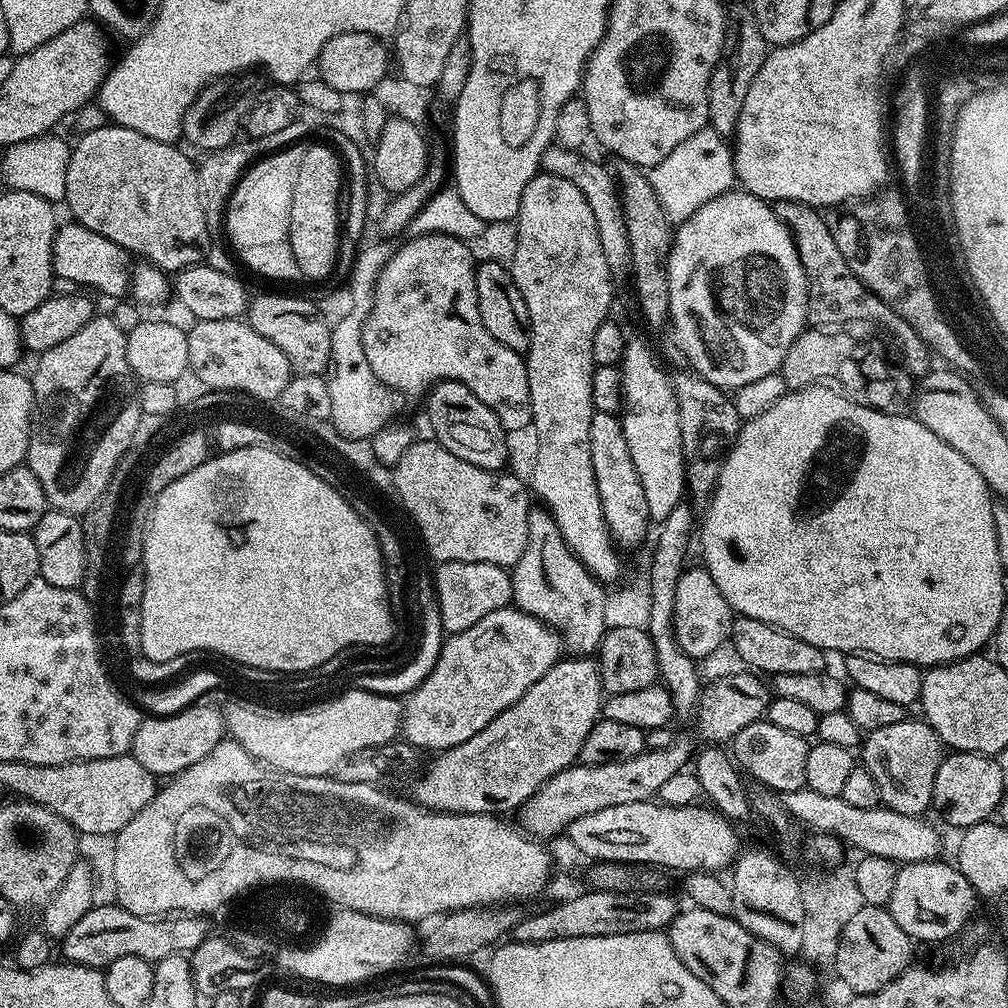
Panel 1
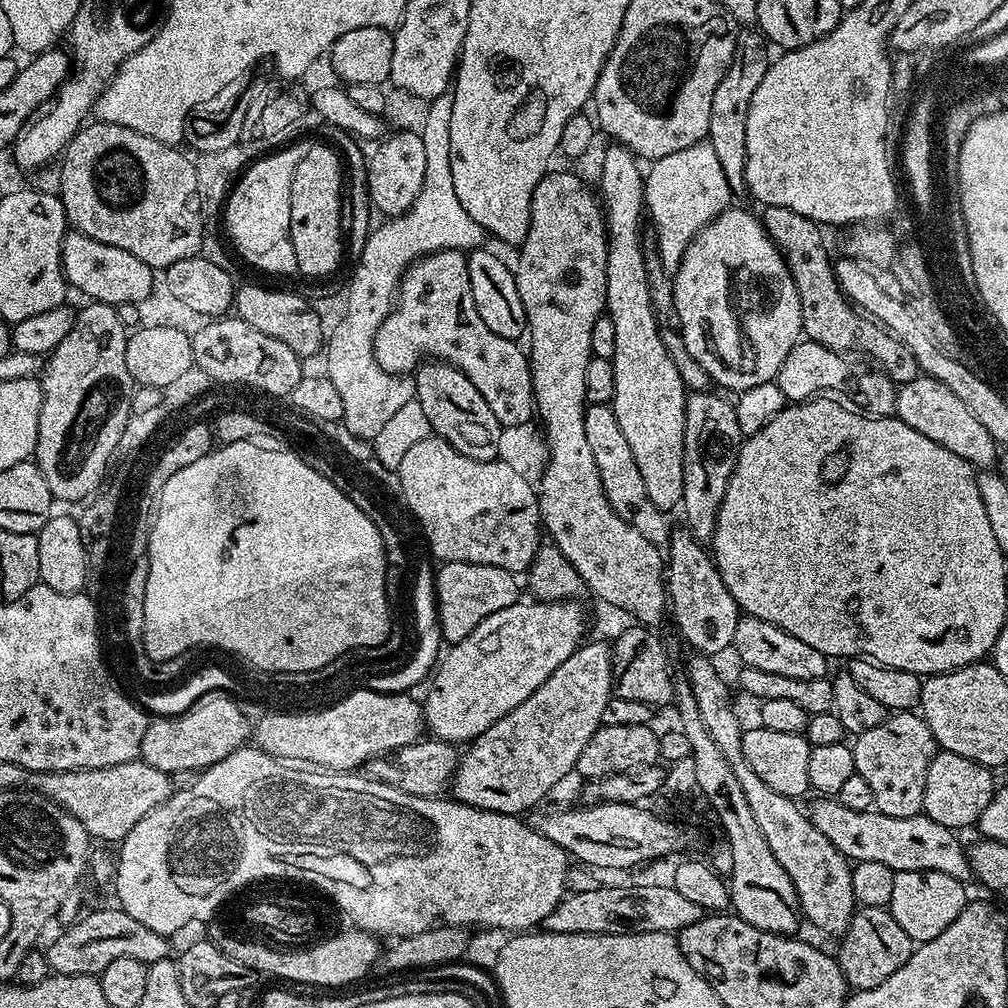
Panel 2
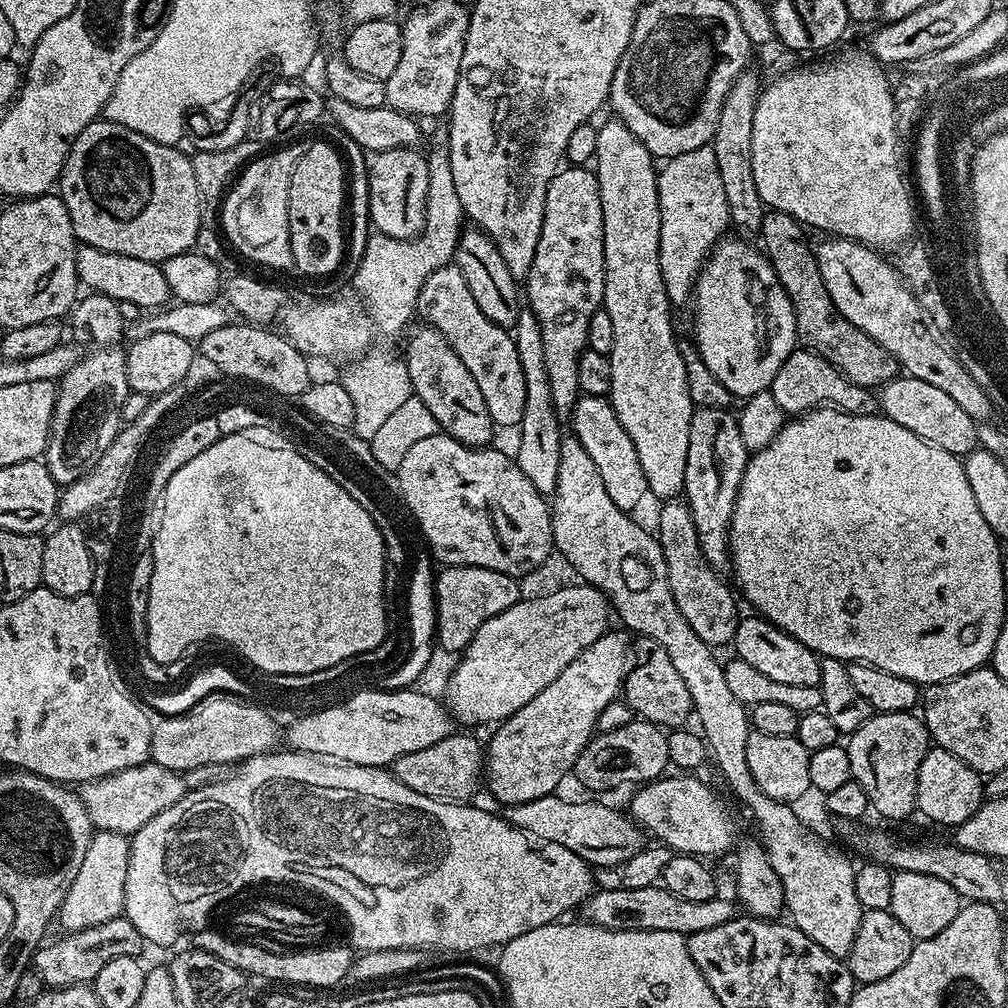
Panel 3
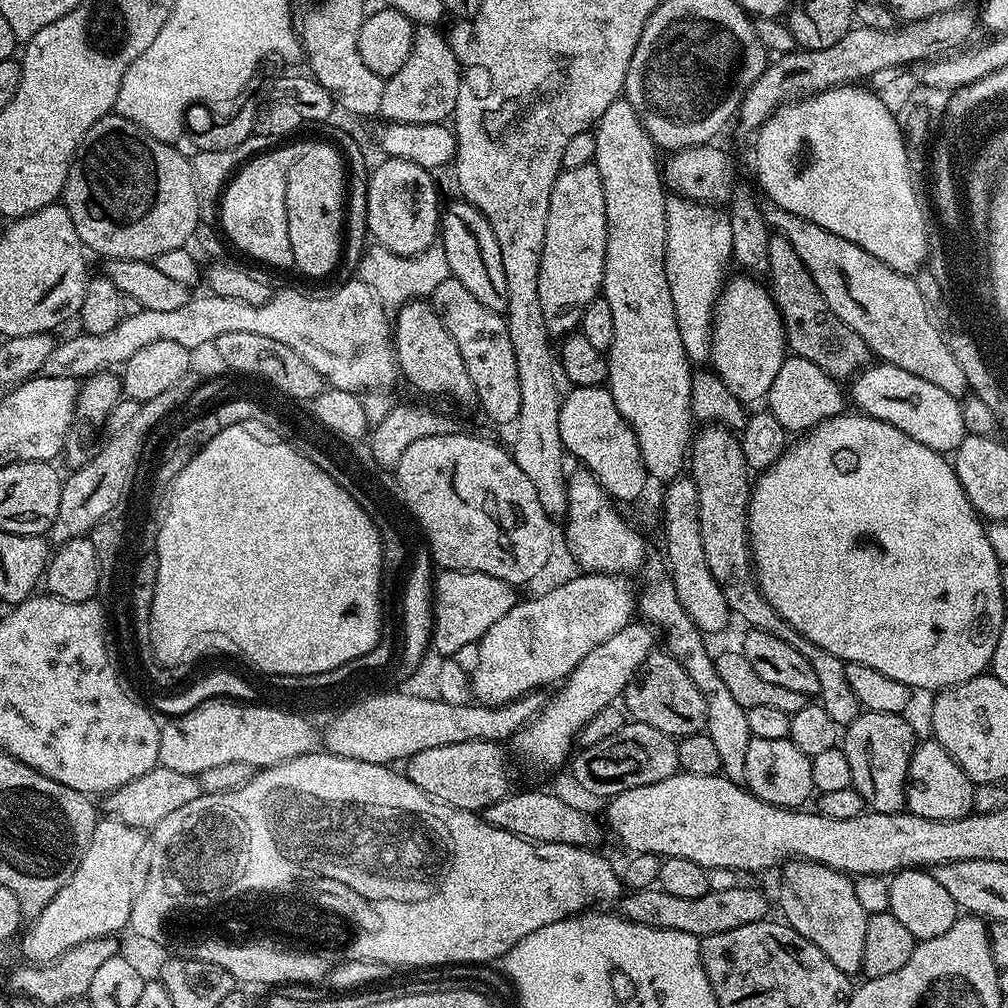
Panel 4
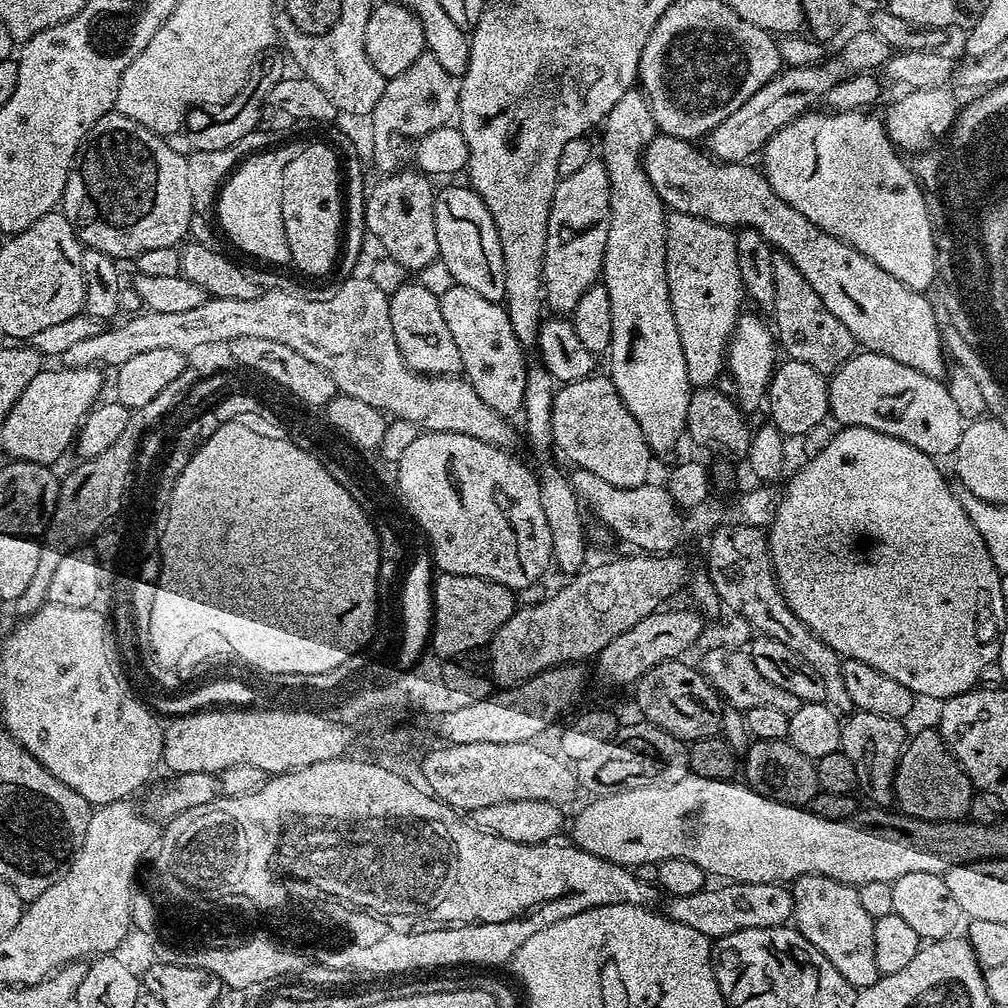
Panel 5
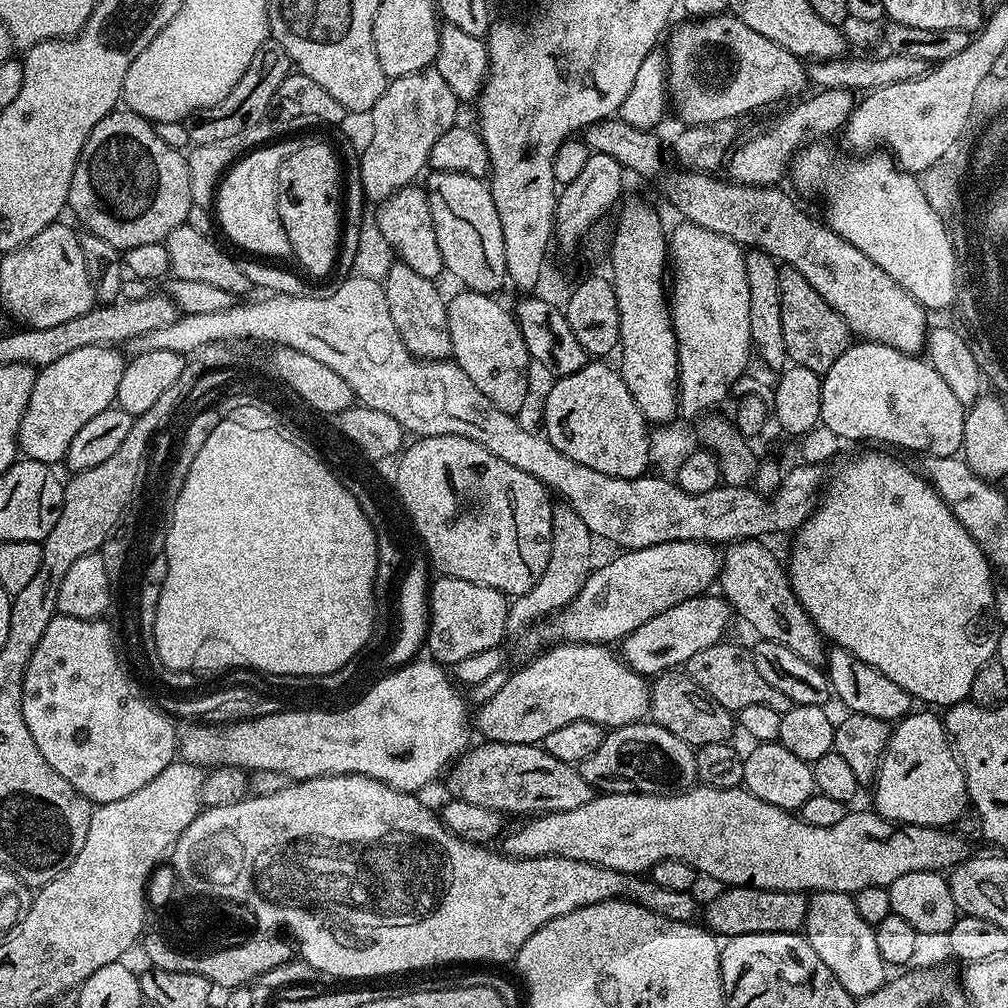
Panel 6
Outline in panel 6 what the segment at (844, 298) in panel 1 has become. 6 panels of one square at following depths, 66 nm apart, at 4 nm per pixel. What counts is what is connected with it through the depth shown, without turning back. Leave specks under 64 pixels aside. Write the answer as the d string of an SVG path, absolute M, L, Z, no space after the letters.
M781 267L780 293L782 338L786 341L789 361L806 370L821 374L828 372L830 366L834 366L834 362L838 362L838 358L842 358L842 354L850 346L847 322L828 305L822 294L818 294L818 290L814 290L814 286L810 286L810 282L806 282L806 278L802 278L802 274L798 274L798 270Z

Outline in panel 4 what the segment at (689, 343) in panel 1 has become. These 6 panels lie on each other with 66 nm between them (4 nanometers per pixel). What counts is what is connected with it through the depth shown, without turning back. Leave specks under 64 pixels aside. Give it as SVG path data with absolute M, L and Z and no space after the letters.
M748 274L733 275L724 285L724 291L716 300L716 311L712 313L712 355L710 357L711 371L726 382L730 394L738 398L740 403L751 406L755 400L763 401L770 390L770 382L774 382L782 362L786 359L784 342L784 320L776 303L772 301L772 293L764 288L759 279Z

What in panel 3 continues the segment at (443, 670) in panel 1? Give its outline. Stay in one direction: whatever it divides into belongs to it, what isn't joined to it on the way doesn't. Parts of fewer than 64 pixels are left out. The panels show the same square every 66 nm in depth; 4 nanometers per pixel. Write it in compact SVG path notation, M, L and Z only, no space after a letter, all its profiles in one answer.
M575 582L569 588L560 588L557 592L548 592L545 596L536 596L533 600L521 598L510 610L502 610L494 618L482 622L478 626L478 634L474 634L468 647L464 649L452 677L448 680L448 700L446 707L452 714L453 721L460 724L492 724L499 725L507 716L513 716L530 698L542 694L582 650L594 646L598 638L609 631L608 616L610 605L608 597L590 584Z

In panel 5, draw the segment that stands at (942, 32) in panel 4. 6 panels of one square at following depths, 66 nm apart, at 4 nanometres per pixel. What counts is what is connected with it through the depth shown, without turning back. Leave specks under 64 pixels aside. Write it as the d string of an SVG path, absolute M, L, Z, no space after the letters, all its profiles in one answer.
M871 30L856 32L844 44L844 49L836 57L825 59L818 64L807 64L797 68L785 67L766 86L746 98L730 118L722 118L718 126L708 133L706 148L711 155L718 160L725 160L728 164L743 164L751 161L752 155L759 153L764 144L782 126L786 126L791 120L803 116L813 106L819 105L822 98L827 97L828 92L834 86L838 86L850 76L859 76L861 72L875 73L883 69L885 64L894 55L894 50L878 34Z

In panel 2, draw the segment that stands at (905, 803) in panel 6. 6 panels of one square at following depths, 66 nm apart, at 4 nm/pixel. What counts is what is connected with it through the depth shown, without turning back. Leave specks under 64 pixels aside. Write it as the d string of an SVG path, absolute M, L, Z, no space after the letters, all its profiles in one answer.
M937 751L934 762L930 762L930 770L926 770L926 794L922 794L923 815L953 830L968 828L971 824L973 827L996 793L998 780L992 776L995 776L993 769L984 768L970 758L962 758L962 754Z

